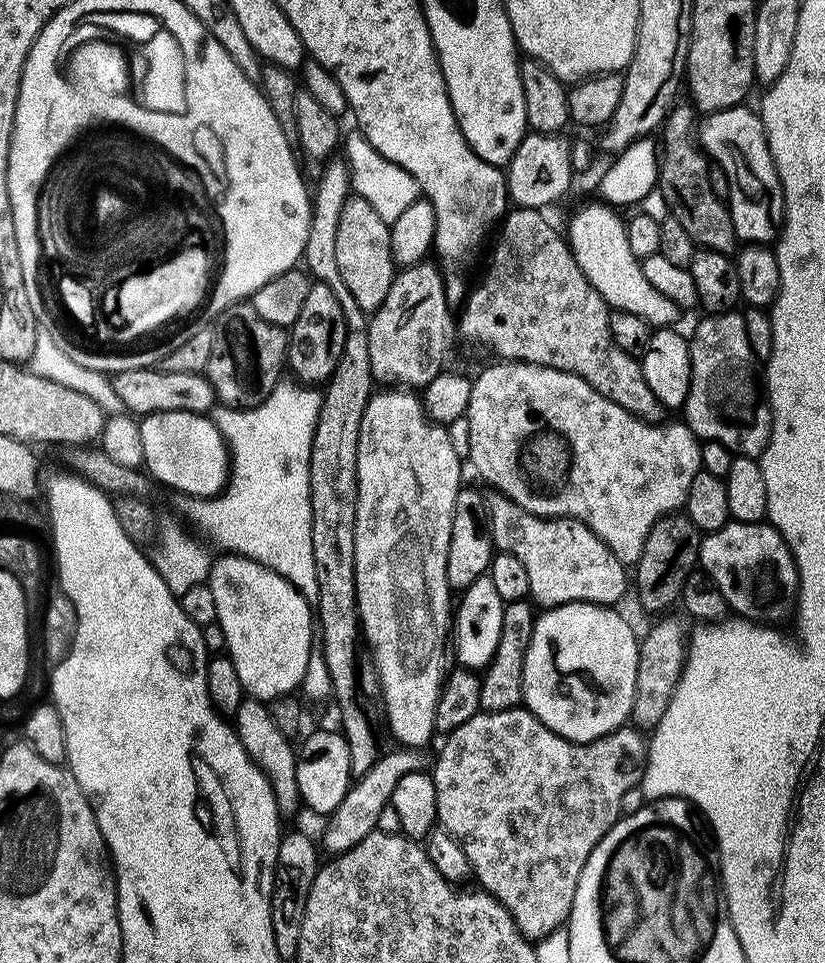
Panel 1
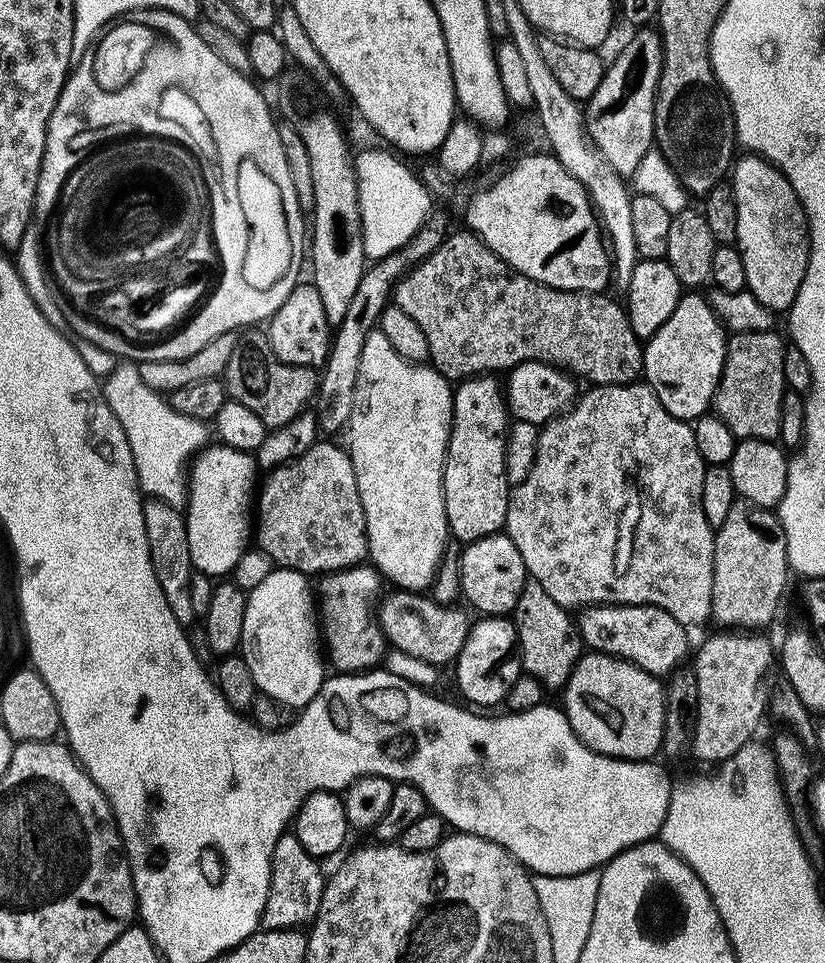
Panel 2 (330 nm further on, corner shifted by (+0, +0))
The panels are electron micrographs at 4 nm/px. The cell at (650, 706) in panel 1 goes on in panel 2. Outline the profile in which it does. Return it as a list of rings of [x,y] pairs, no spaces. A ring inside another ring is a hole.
[[[736,499],[730,506],[730,514],[722,526],[715,529],[714,542],[714,594],[712,595],[713,621],[717,620],[724,630],[764,630],[764,627],[776,616],[780,608],[780,599],[784,596],[784,587],[788,584],[790,569],[786,534],[780,525],[780,517],[773,509],[759,508],[749,500]]]

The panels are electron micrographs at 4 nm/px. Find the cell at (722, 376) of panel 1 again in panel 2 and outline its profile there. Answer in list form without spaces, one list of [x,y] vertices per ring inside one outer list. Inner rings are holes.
[[[779,331],[771,332],[738,332],[728,336],[728,353],[722,366],[720,384],[716,388],[714,401],[715,415],[720,417],[726,426],[740,440],[775,441],[780,434],[782,422],[782,398],[786,391],[783,376],[783,356],[786,340],[779,336]]]

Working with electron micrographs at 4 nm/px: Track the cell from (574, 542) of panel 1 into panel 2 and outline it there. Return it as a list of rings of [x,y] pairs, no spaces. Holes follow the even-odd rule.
[[[593,604],[579,613],[578,627],[585,649],[616,656],[657,678],[671,677],[681,667],[680,660],[690,656],[689,629],[653,604]]]

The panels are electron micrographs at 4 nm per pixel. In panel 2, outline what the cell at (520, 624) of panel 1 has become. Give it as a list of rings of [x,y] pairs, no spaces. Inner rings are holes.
[[[537,580],[524,581],[524,589],[514,613],[518,655],[523,671],[538,680],[545,690],[563,689],[582,655],[582,641],[577,621],[569,609],[563,608]]]

